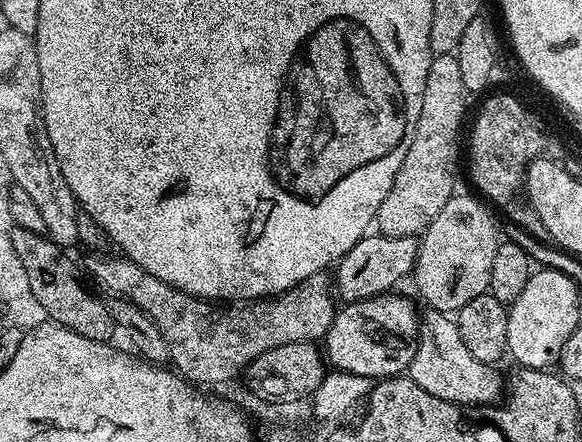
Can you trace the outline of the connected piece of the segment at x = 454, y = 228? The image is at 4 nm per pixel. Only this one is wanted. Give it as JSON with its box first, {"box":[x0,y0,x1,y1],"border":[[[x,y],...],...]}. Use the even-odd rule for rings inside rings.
{"box":[411,196,499,314],"border":[[[452,196],[447,206],[439,210],[435,222],[419,237],[411,280],[417,283],[418,294],[434,312],[456,314],[471,298],[479,298],[489,291],[491,266],[499,243],[497,220],[489,213],[490,205],[473,196]]]}

